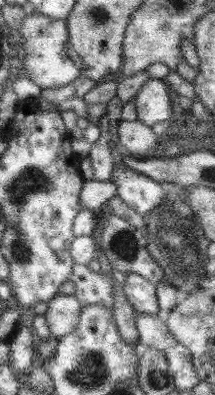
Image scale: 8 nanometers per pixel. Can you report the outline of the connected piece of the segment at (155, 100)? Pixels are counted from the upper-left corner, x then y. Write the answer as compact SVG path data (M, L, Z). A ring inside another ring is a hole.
M148 78L133 98L136 120L150 128L155 122L168 121L174 112L169 89L164 82Z

